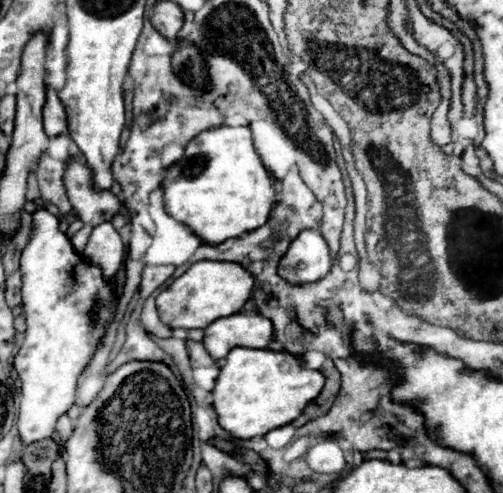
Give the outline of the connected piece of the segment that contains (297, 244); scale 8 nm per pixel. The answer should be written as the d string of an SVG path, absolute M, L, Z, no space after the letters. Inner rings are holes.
M302 230L280 258L278 276L288 284L318 282L330 272L328 244L316 230Z

